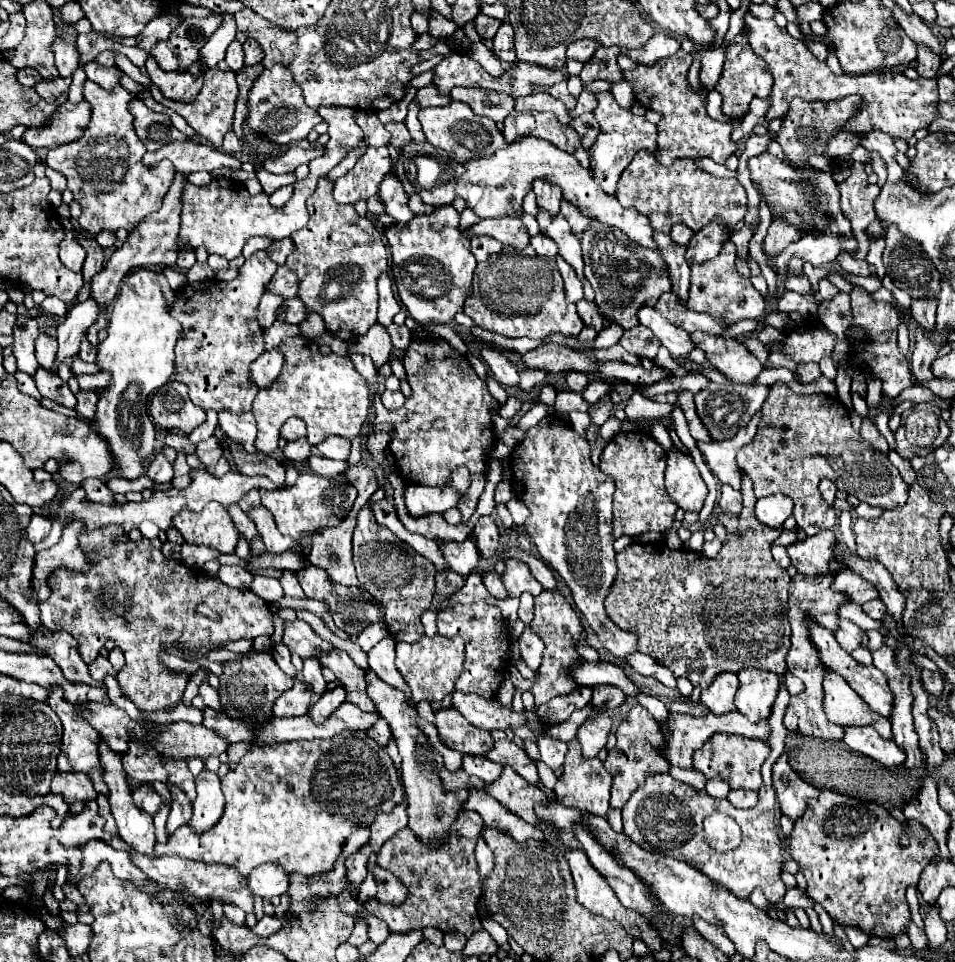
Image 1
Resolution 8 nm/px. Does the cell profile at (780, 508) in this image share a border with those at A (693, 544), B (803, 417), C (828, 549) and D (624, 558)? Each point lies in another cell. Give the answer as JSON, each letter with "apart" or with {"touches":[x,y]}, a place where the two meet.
{"A":"apart","B":{"touches":[784,495]},"C":"apart","D":{"touches":[760,521]}}

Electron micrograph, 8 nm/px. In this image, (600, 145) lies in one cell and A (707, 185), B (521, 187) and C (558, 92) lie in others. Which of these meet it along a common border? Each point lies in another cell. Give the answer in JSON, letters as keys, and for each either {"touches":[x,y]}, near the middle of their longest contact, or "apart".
{"A":{"touches":[628,164]},"B":{"touches":[599,183]},"C":"apart"}

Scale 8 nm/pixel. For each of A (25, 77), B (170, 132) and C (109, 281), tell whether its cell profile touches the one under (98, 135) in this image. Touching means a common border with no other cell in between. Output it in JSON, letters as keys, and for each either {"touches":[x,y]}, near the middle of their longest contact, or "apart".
{"A":"apart","B":{"touches":[133,125]},"C":{"touches":[161,204]}}

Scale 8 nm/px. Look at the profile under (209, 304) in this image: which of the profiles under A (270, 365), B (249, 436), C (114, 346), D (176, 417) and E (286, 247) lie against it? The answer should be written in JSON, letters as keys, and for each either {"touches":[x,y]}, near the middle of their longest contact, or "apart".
{"A":{"touches":[249,371]},"B":{"touches":[234,413]},"C":{"touches":[180,333]},"D":{"touches":[188,394]},"E":{"touches":[270,257]}}

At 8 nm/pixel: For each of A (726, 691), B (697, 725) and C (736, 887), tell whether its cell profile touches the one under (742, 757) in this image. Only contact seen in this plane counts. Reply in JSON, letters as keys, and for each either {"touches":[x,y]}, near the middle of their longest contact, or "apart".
{"A":"apart","B":{"touches":[725,732]},"C":{"touches":[762,764]}}

